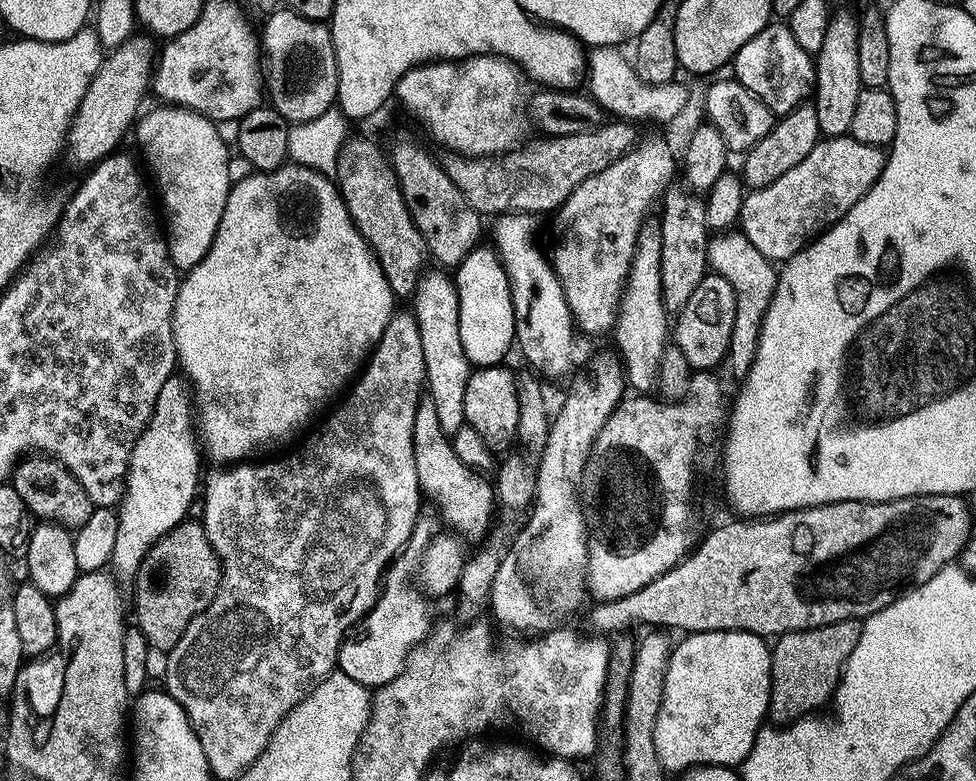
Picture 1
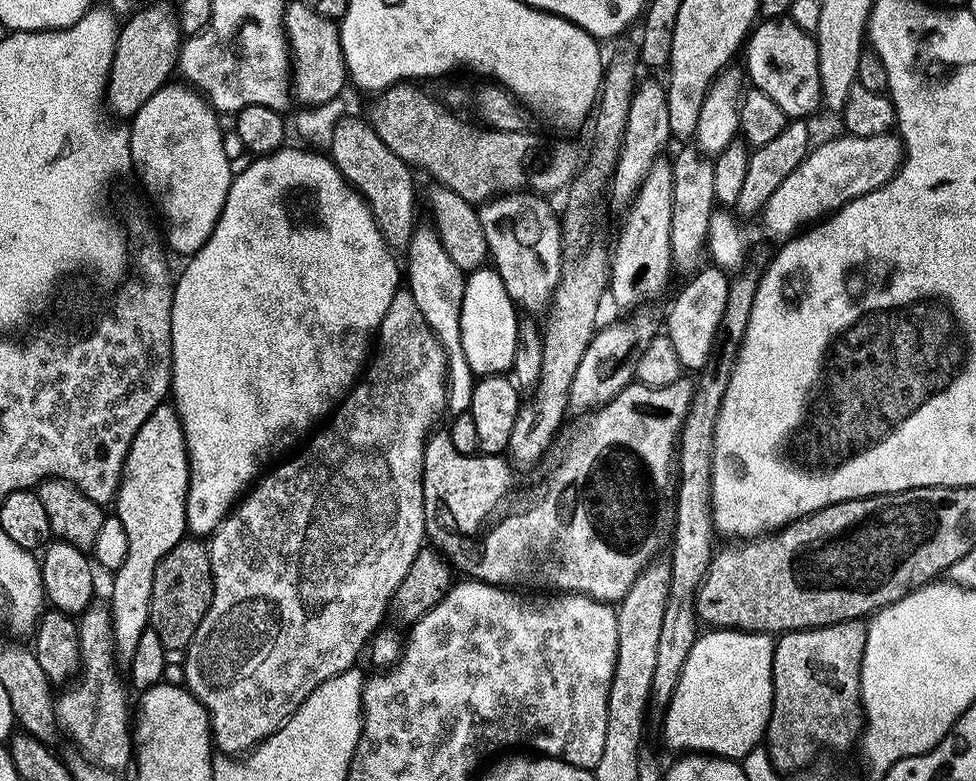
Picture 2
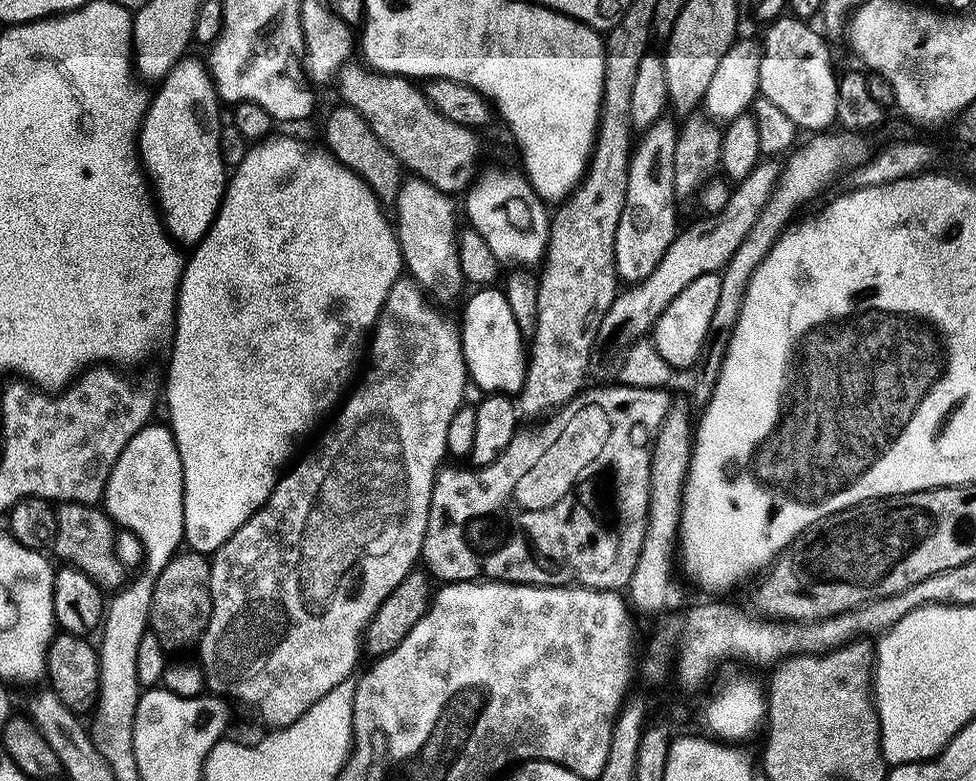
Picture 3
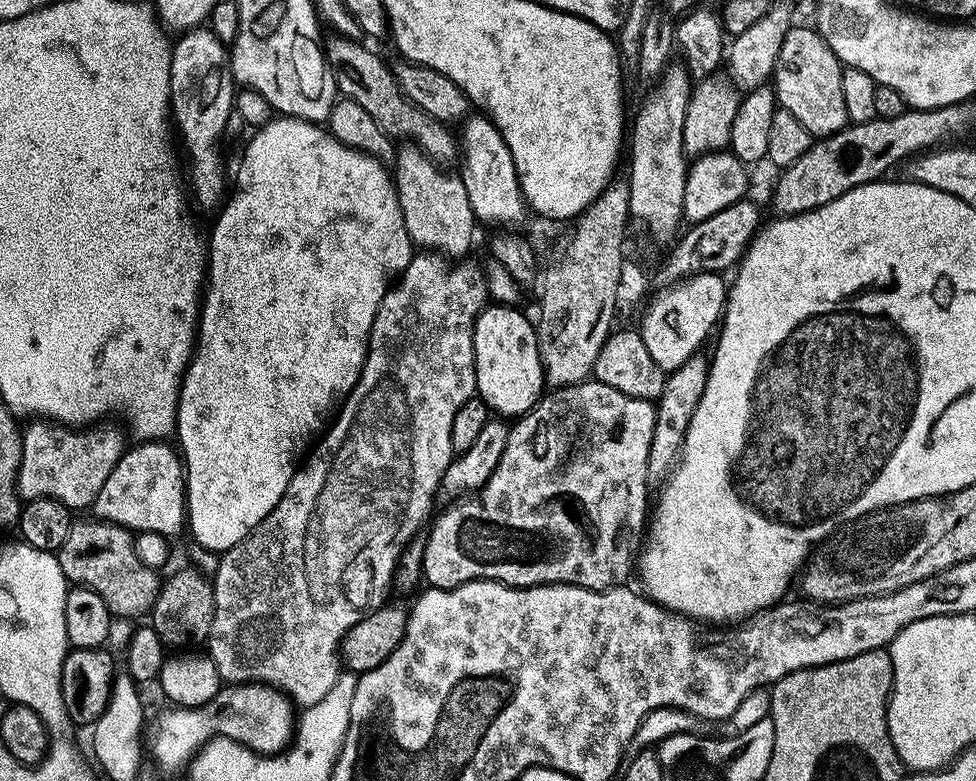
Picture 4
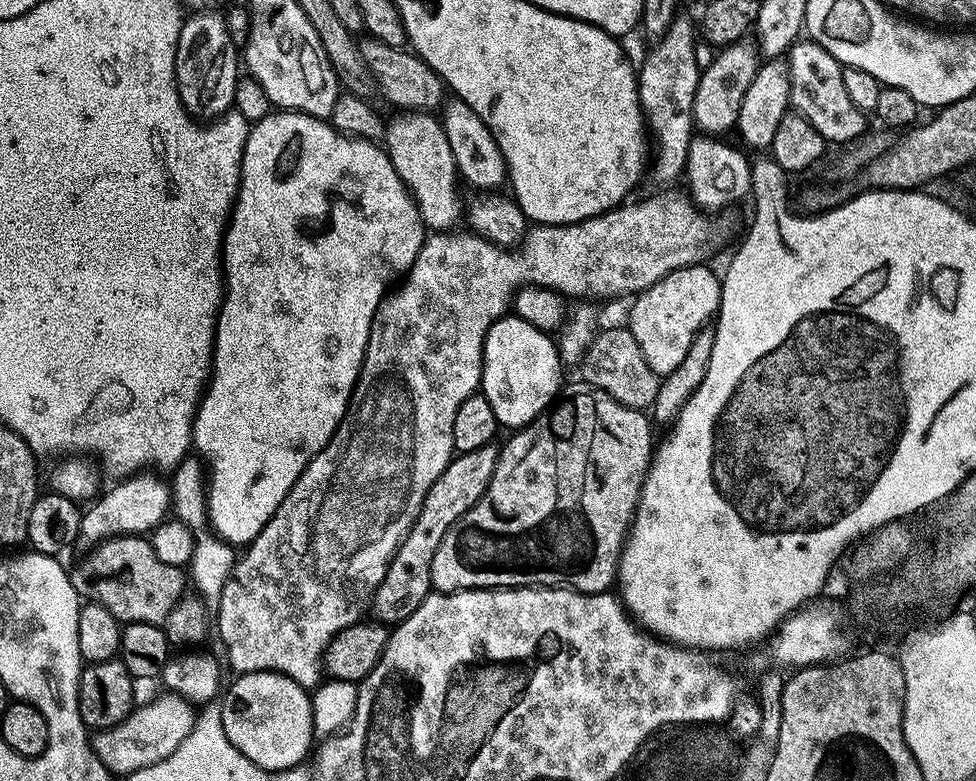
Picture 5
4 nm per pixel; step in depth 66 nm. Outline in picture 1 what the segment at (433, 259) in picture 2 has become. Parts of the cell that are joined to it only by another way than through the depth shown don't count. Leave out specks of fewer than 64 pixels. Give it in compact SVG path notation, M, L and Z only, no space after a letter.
M425 271L417 282L411 311L416 318L416 325L422 334L422 352L424 354L424 372L426 375L426 392L434 402L434 410L438 410L438 422L442 422L442 430L446 433L457 432L464 422L466 406L466 382L470 365L460 333L460 303L456 281L447 271Z

